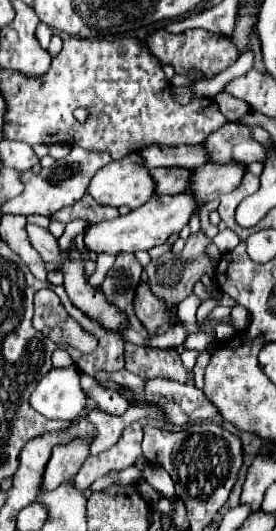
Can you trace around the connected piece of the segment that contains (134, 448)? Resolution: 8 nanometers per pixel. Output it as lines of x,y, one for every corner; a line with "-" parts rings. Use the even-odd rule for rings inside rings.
134,422
125,428
120,440
110,450
98,454
98,456
86,458
86,462
82,464
80,472
74,478
74,486
78,490
86,492
98,476
104,476
112,470
124,470
124,468
132,466
138,458
142,458
141,442
142,424

